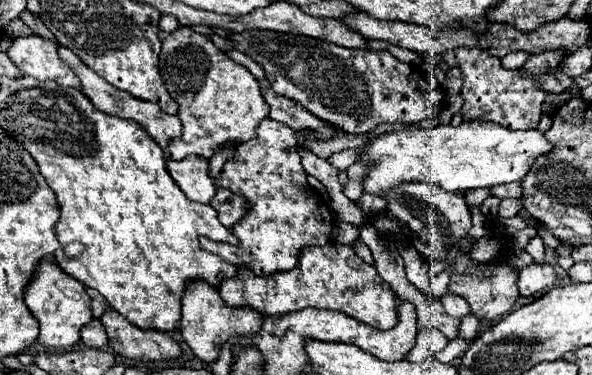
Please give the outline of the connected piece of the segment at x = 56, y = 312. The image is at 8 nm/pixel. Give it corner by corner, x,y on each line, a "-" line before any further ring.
44,258
36,268
32,280
26,286
24,302
40,322
38,342
48,348
72,348
80,342
80,328
92,320
90,296
86,294
86,288
78,280
66,276
50,258

